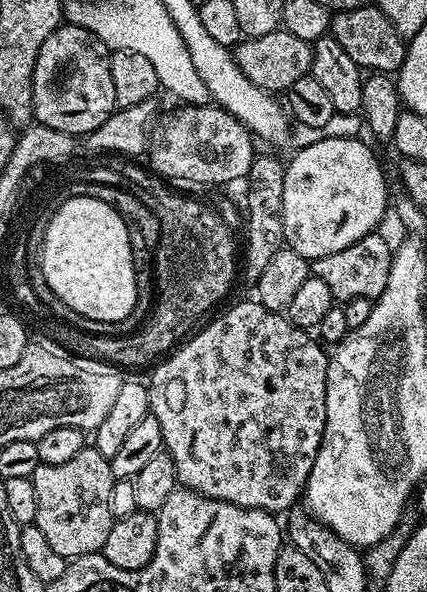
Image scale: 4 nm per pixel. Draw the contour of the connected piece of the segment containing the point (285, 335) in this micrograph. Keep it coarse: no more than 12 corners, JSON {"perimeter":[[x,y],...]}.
{"perimeter":[[254,298],[153,369],[178,483],[299,503],[327,349]]}

